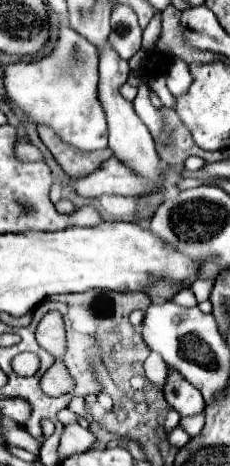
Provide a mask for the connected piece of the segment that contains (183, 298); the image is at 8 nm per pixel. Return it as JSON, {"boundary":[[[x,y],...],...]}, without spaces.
{"boundary":[[[191,289],[181,290],[173,297],[172,301],[184,307],[194,307],[198,305]]]}

